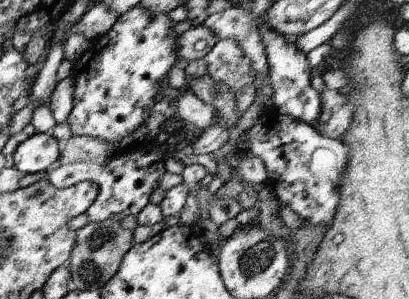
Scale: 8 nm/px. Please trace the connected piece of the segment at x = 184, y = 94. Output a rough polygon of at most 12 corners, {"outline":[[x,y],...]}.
{"outline":[[189,88],[175,101],[176,117],[204,130],[216,109]]}

